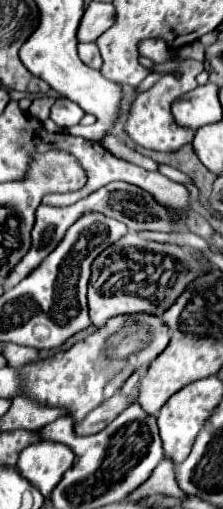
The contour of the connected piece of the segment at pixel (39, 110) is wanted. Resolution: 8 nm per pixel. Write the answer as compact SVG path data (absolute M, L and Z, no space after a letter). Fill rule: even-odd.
M41 97L34 99L27 112L41 122L44 122L49 118L50 109L55 101L56 98L54 97Z

